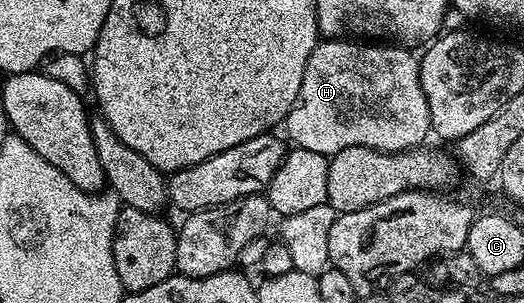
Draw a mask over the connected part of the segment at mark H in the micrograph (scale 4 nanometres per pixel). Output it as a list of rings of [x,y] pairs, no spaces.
[[[344,40],[317,41],[302,78],[300,101],[293,106],[286,119],[287,141],[293,147],[325,156],[355,146],[374,148],[387,154],[417,149],[423,143],[420,141],[432,130],[430,108],[426,104],[426,96],[420,83],[420,64],[417,55],[400,44],[359,46],[356,42],[340,41]]]

